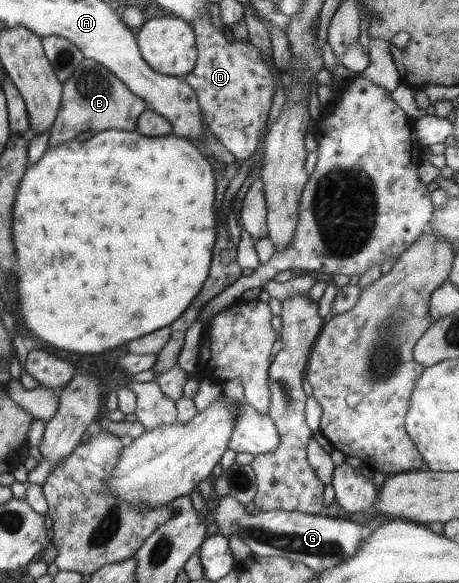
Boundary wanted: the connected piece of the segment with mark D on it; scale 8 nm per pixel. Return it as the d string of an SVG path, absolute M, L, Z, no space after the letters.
M198 16L191 21L197 49L196 66L192 72L182 77L196 92L198 109L202 111L202 119L210 131L216 135L222 145L226 147L234 157L242 161L250 158L256 151L258 137L261 134L265 121L269 118L272 97L274 95L274 73L268 69L266 61L260 50L252 41L235 41L229 32L219 32L214 26L215 16Z

